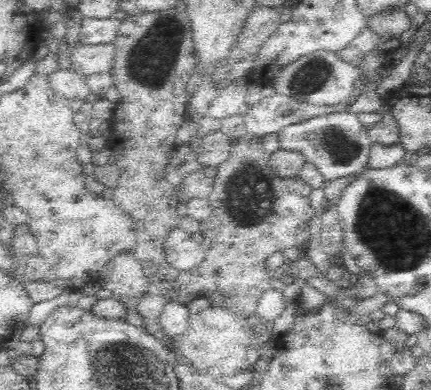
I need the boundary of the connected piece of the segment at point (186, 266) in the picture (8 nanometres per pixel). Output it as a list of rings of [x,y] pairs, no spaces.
[[[179,228],[173,230],[173,233],[167,238],[164,248],[165,259],[173,273],[196,268],[204,259],[200,244]]]

